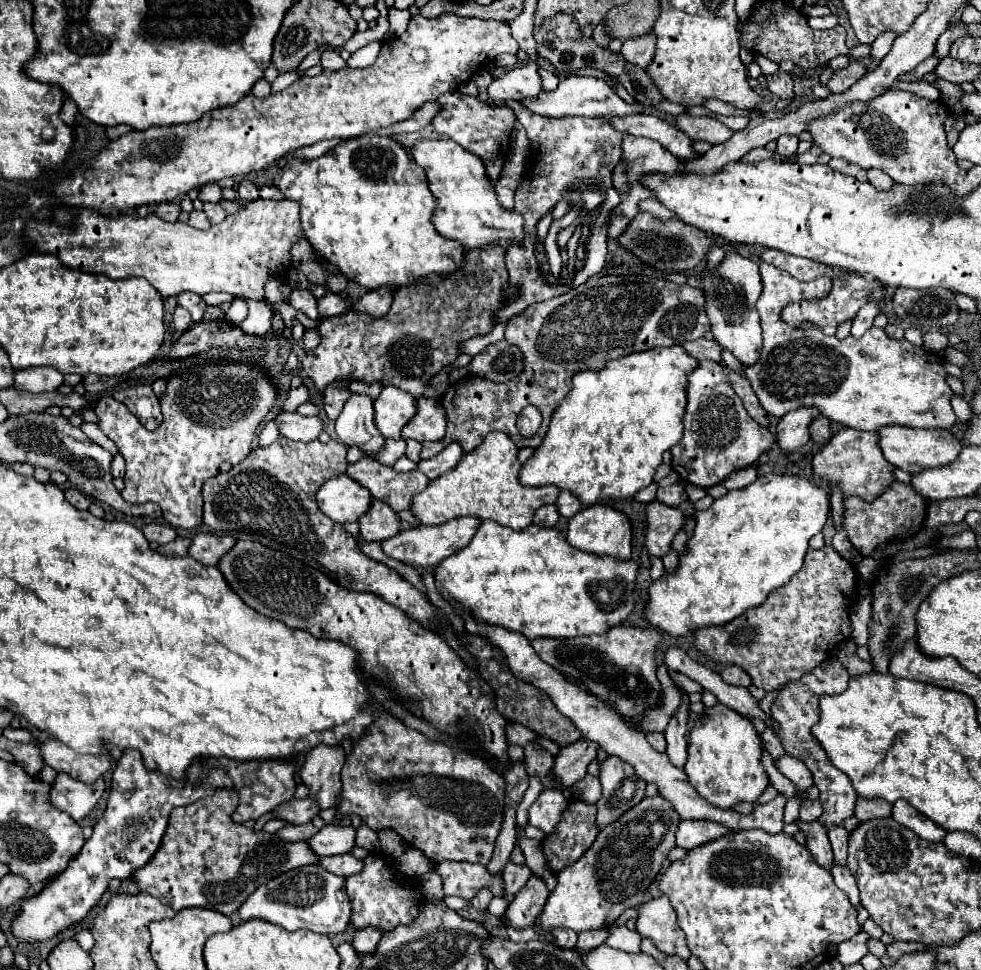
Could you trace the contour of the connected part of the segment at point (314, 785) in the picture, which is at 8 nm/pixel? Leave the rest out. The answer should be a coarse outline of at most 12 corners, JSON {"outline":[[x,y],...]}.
{"outline":[[343,746],[305,754],[301,778],[321,810],[341,792]]}

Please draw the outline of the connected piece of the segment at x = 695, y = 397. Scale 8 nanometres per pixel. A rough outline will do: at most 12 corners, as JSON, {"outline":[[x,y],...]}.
{"outline":[[725,368],[689,374],[671,466],[721,484],[775,444],[749,418]]}

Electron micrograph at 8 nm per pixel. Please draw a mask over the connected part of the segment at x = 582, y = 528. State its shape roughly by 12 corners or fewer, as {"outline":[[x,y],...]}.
{"outline":[[605,504],[569,520],[567,542],[585,552],[631,556],[631,522]]}

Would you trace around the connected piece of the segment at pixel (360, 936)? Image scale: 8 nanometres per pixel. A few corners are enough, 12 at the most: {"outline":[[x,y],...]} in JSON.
{"outline":[[373,926],[357,930],[353,948],[357,952],[373,952],[383,930]]}

